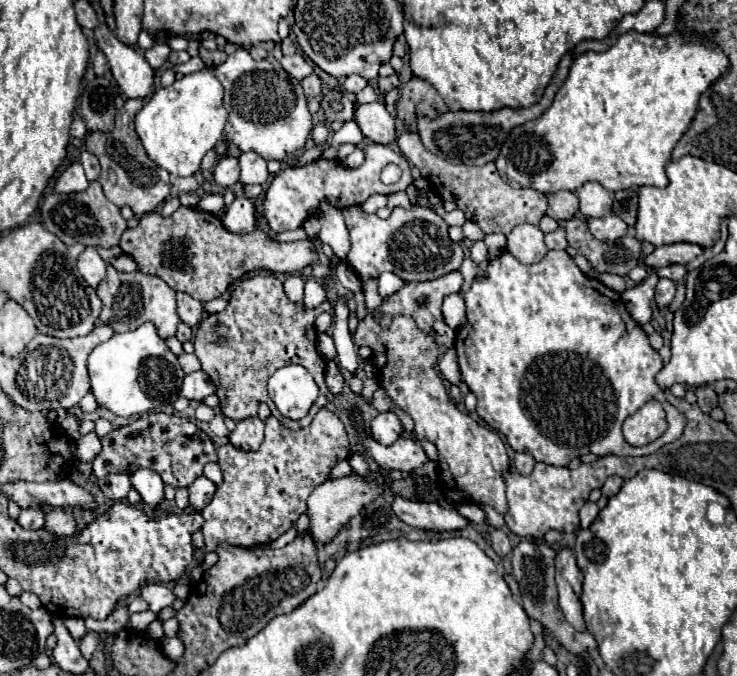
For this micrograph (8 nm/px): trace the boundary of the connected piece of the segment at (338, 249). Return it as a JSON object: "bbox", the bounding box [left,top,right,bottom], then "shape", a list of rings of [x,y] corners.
{"bbox":[318,201,350,261],"shape":[[[322,201],[318,207],[318,219],[322,223],[320,241],[332,247],[338,261],[346,261],[346,255],[350,251],[350,237],[342,219],[342,211],[332,203]]]}

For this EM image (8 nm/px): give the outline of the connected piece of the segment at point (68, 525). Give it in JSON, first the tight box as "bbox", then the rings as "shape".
{"bbox":[46,509,76,535],"shape":[[[52,509],[46,515],[46,529],[50,529],[56,535],[74,535],[76,533],[76,521],[68,509]]]}

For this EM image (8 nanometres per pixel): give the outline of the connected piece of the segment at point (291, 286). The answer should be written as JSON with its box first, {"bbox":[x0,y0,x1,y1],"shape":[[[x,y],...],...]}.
{"bbox":[284,275,304,301],"shape":[[[290,275],[286,281],[284,281],[284,291],[288,295],[288,299],[296,301],[304,295],[304,281],[300,275]]]}

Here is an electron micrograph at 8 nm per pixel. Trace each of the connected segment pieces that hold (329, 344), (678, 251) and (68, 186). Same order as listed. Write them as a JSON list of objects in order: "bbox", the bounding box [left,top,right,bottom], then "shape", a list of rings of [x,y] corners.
[{"bbox":[318,333,336,359],"shape":[[[322,333],[318,335],[318,351],[326,357],[326,359],[334,359],[336,357],[336,349],[334,349],[334,341],[330,335]]]},{"bbox":[646,243,702,269],"shape":[[[672,243],[672,245],[662,245],[656,247],[646,259],[646,267],[650,269],[660,269],[672,263],[690,263],[692,259],[696,259],[698,255],[702,255],[702,249],[694,243]]]},{"bbox":[54,163,88,193],"shape":[[[72,163],[56,181],[54,189],[58,193],[78,193],[88,187],[88,179],[84,175],[84,169],[80,163]]]}]

